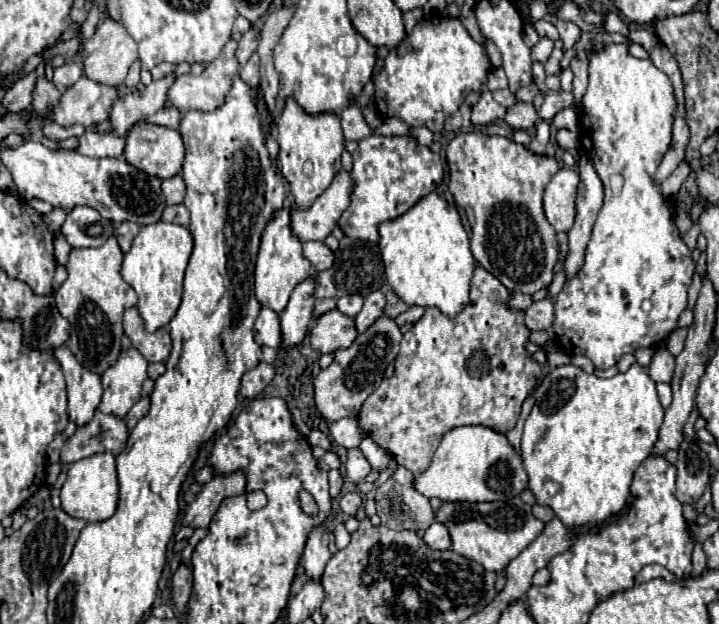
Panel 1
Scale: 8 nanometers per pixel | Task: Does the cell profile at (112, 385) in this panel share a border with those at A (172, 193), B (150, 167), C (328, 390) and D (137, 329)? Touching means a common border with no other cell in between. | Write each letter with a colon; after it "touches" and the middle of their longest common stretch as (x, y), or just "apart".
A: apart
B: apart
C: apart
D: touches (140, 353)

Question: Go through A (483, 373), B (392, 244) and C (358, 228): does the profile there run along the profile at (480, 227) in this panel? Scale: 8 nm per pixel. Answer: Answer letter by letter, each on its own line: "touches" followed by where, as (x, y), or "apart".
A: touches (494, 277)
B: touches (471, 251)
C: touches (446, 168)

